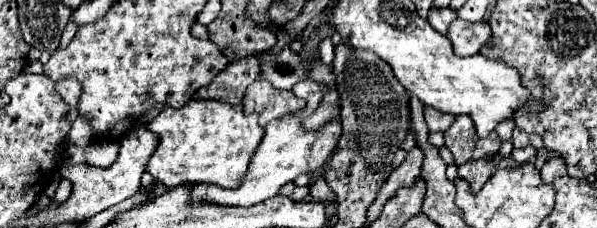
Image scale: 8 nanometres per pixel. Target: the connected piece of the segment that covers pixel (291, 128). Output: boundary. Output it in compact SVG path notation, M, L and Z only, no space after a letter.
M304 79L304 81L296 83L292 87L292 93L300 99L306 99L306 103L308 103L306 109L300 111L294 117L288 115L288 117L282 117L278 121L270 121L266 125L264 139L260 141L252 161L250 161L250 169L246 171L246 177L242 179L242 185L238 185L238 189L222 189L218 185L194 183L192 185L192 203L216 203L216 205L230 205L230 207L250 207L250 205L256 205L260 201L266 201L266 199L274 197L280 191L282 185L294 181L300 173L316 171L324 163L328 163L332 153L336 151L338 137L342 133L340 121L332 121L320 131L302 133L302 121L308 117L308 113L316 111L324 91L326 91L326 87L322 83L316 83L316 81L310 81L310 79Z

